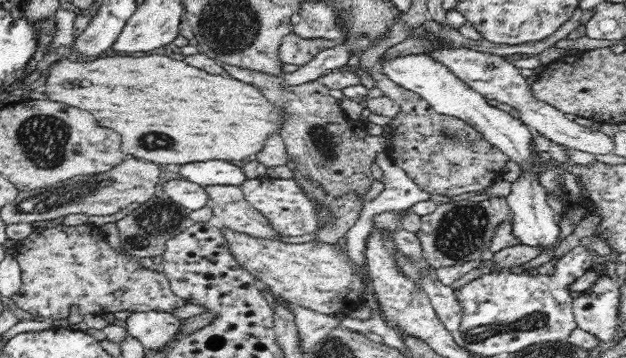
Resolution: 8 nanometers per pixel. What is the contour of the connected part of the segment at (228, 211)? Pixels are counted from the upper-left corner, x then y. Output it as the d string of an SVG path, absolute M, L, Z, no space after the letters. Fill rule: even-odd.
M211 185L204 188L212 204L212 215L219 217L225 228L268 240L281 237L268 218L246 200L241 186Z

